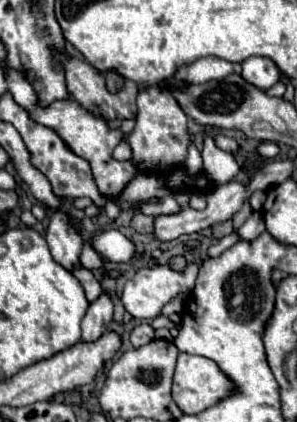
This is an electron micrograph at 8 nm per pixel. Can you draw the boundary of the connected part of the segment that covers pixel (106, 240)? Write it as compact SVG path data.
M107 229L91 237L91 247L111 263L129 263L137 255L137 247L117 229Z

